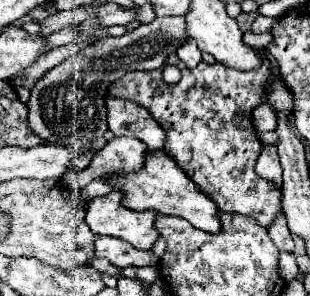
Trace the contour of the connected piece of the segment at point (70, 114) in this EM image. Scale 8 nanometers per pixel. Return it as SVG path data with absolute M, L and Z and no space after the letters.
M184 16L156 18L150 24L142 24L120 38L106 36L90 46L80 48L74 56L48 70L32 88L28 102L28 124L48 144L62 144L72 150L88 150L92 140L104 136L106 112L104 94L106 88L132 70L162 68L168 52L178 50L186 42Z

